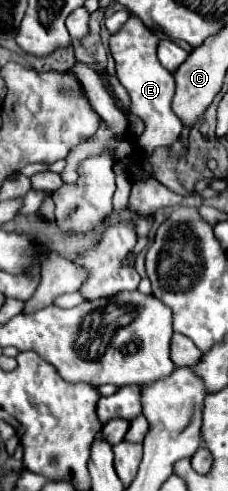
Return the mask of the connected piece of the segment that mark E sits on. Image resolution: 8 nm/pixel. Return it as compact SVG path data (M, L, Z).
M134 17L128 19L120 33L110 37L110 53L116 61L116 77L130 95L130 113L144 121L144 133L138 137L138 145L148 155L160 145L176 143L182 131L182 123L170 107L174 97L174 77L160 65L156 57L158 41L160 39Z

